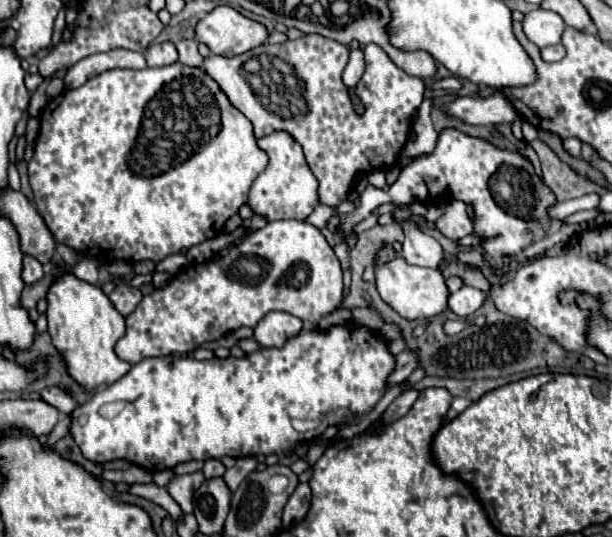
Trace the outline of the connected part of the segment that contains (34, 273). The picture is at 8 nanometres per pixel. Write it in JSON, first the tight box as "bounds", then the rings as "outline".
{"bounds":[23,256,43,284],"outline":[[[23,256],[23,280],[27,284],[33,284],[37,280],[43,278],[43,266],[39,264],[39,260],[35,260],[33,256]]]}

